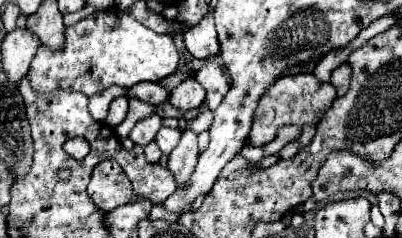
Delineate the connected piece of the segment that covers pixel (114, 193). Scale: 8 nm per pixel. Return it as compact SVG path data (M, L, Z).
M104 159L94 167L88 183L88 195L104 213L116 209L118 205L138 201L130 179L126 177L126 173L122 173L122 167L114 159Z

